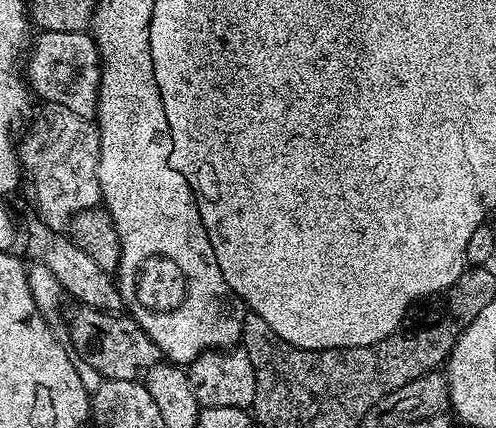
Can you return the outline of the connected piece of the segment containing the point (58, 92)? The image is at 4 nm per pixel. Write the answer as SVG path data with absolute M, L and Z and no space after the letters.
M45 32L38 33L39 41L34 41L29 55L25 60L25 79L30 91L36 97L39 96L51 106L68 108L73 114L84 118L91 118L96 115L99 106L99 47L95 45L94 35L87 32Z

